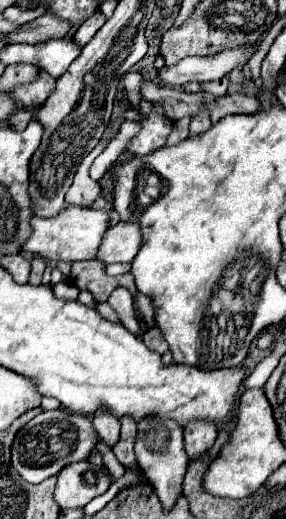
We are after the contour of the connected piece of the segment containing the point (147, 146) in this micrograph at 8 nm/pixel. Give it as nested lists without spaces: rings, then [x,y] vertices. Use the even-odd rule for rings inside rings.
[[[152,112],[148,118],[142,118],[142,130],[136,138],[132,138],[128,150],[136,156],[144,156],[154,152],[156,148],[162,148],[166,144],[166,136],[170,134],[172,122],[166,120],[166,116]]]

